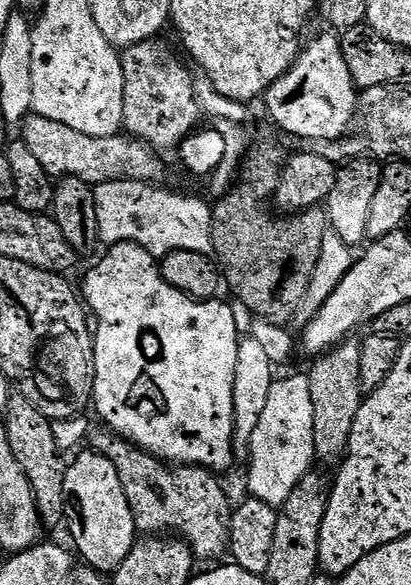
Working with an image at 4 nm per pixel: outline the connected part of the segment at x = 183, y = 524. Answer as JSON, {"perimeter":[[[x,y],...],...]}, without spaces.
{"perimeter":[[[114,432],[99,434],[93,443],[94,449],[113,460],[117,476],[121,476],[121,488],[125,488],[129,508],[133,512],[135,529],[143,536],[178,536],[191,547],[196,559],[219,558],[228,553],[231,540],[231,511],[233,502],[227,499],[227,490],[218,482],[216,475],[203,466],[181,466],[168,464],[156,458],[150,450],[132,445],[126,438]]]}

